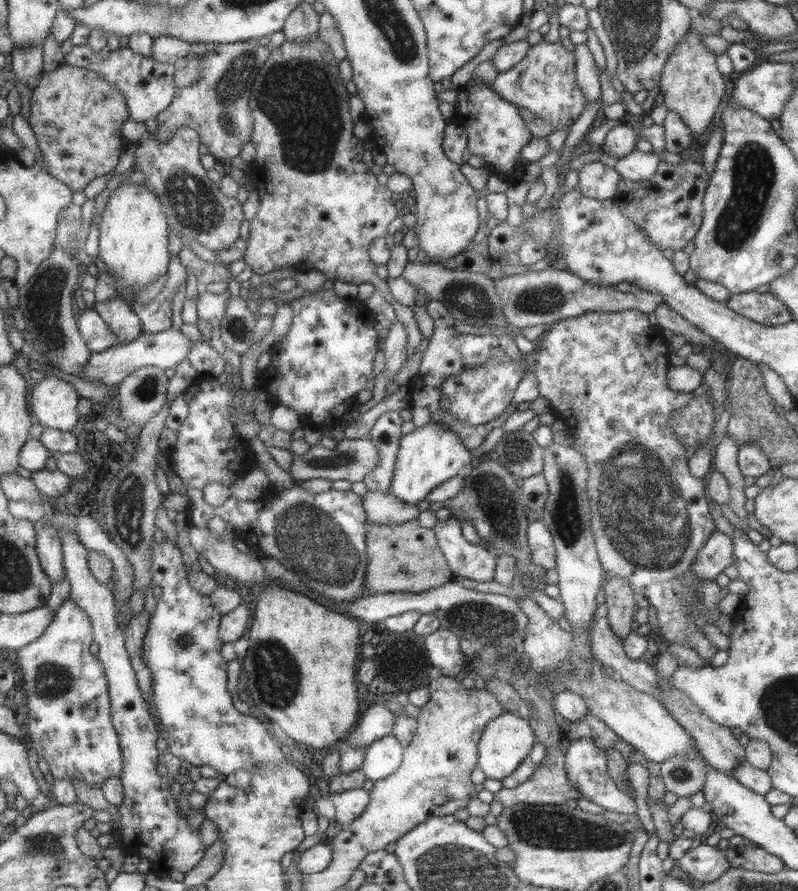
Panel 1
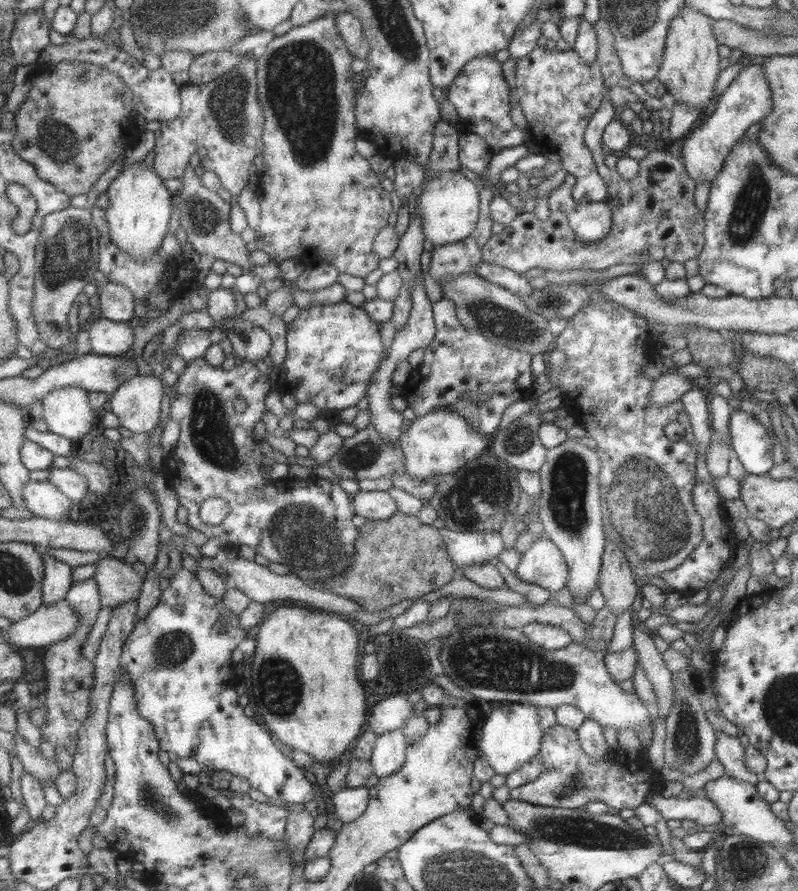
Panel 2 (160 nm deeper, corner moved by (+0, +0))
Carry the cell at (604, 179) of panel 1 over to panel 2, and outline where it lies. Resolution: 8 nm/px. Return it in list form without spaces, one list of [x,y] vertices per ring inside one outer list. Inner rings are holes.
[[[535,46],[515,67],[515,90],[531,142],[542,153],[558,154],[563,170],[571,174],[572,199],[575,202],[603,201],[604,182],[596,171],[593,154],[583,144],[585,126],[605,95],[604,80],[596,61],[585,64],[573,49],[559,51]]]

